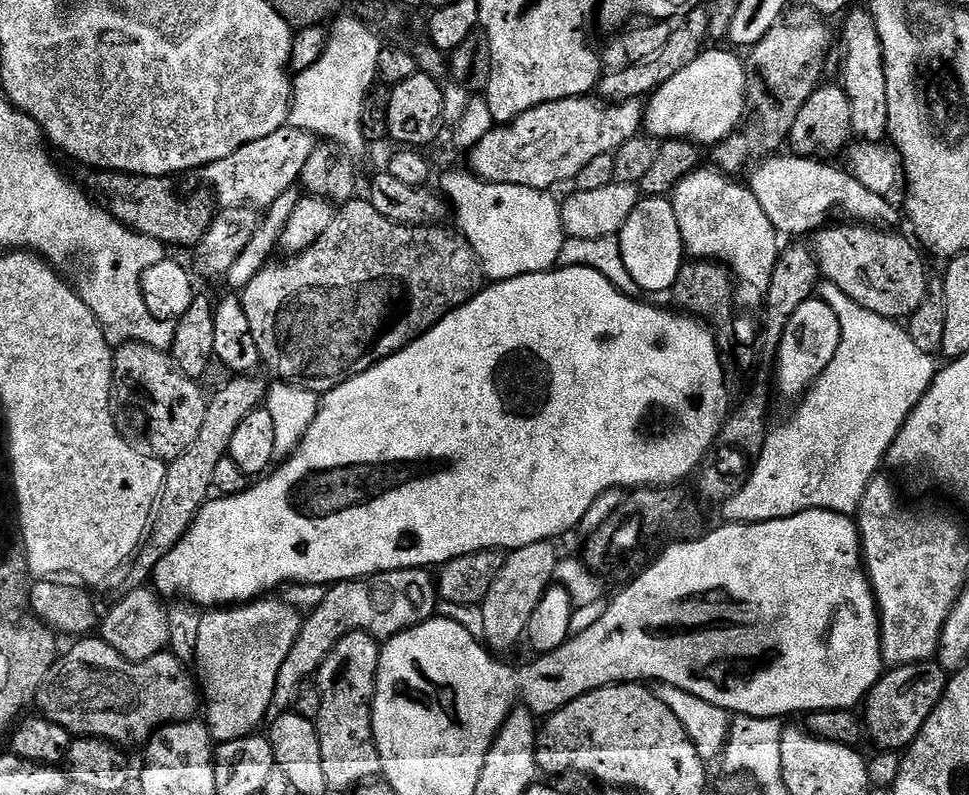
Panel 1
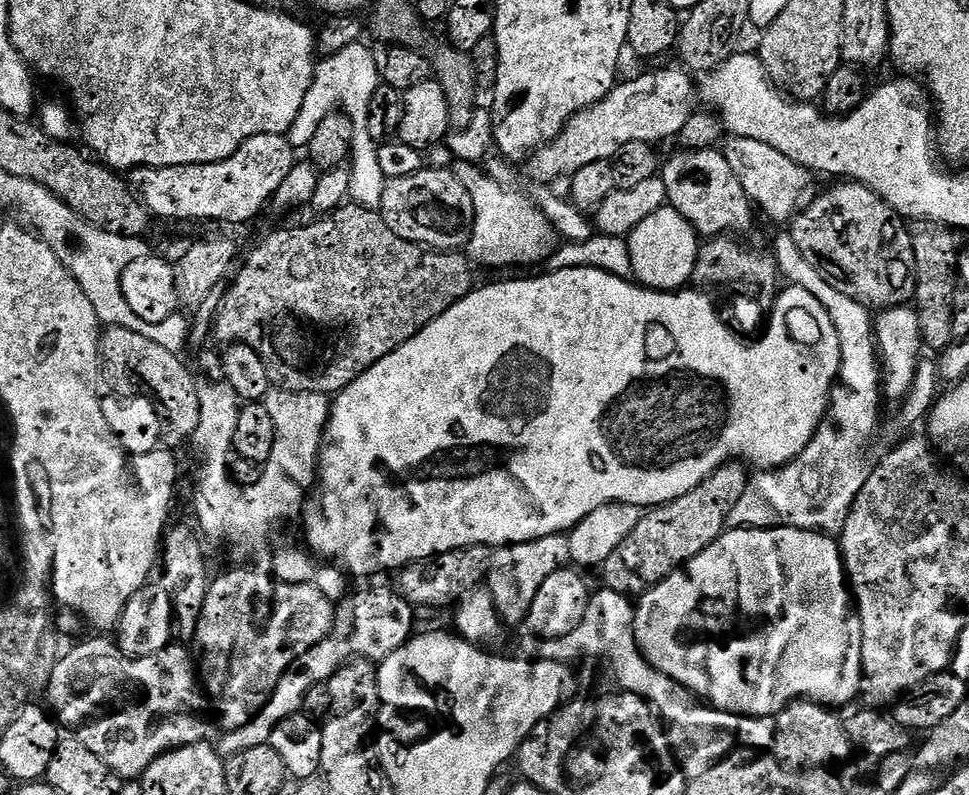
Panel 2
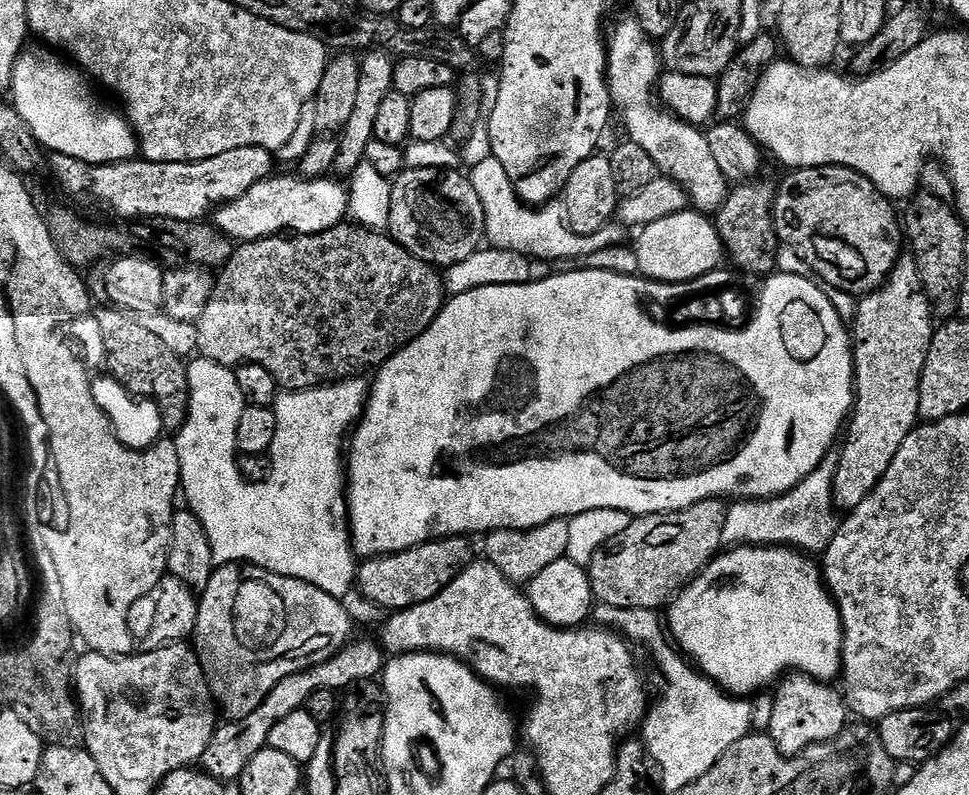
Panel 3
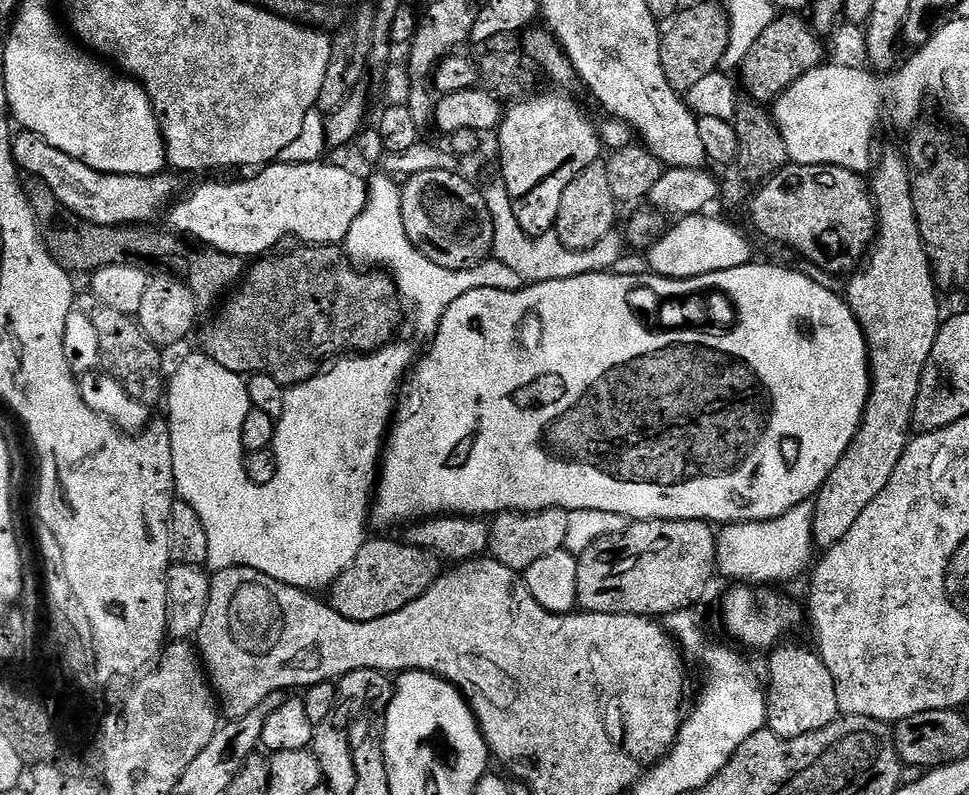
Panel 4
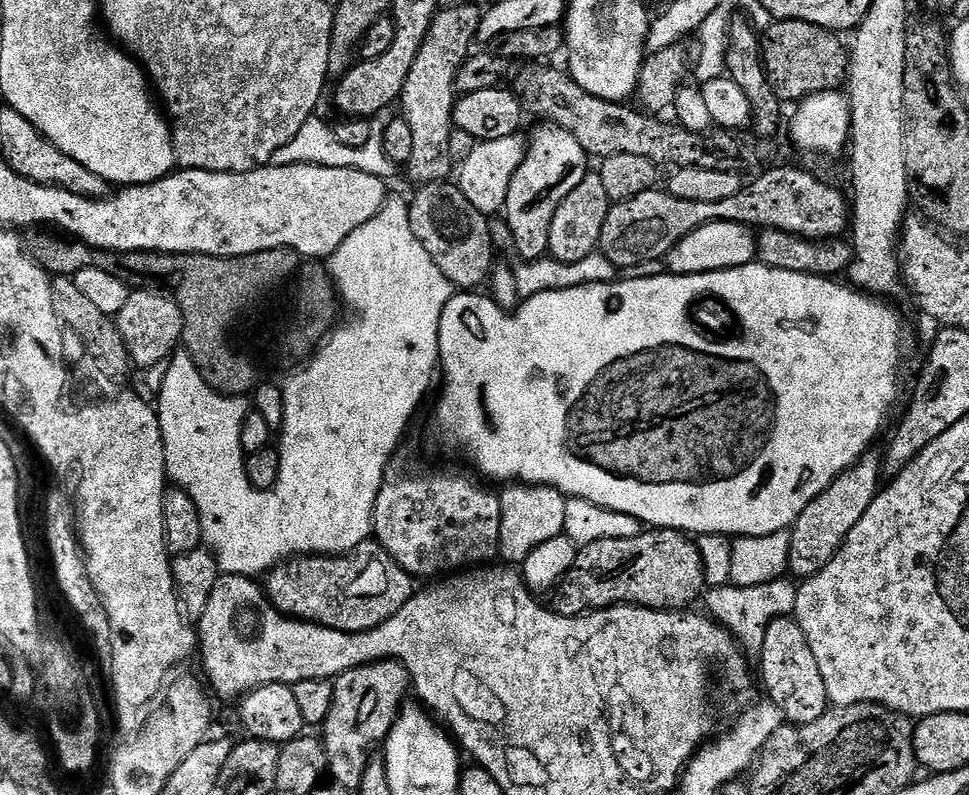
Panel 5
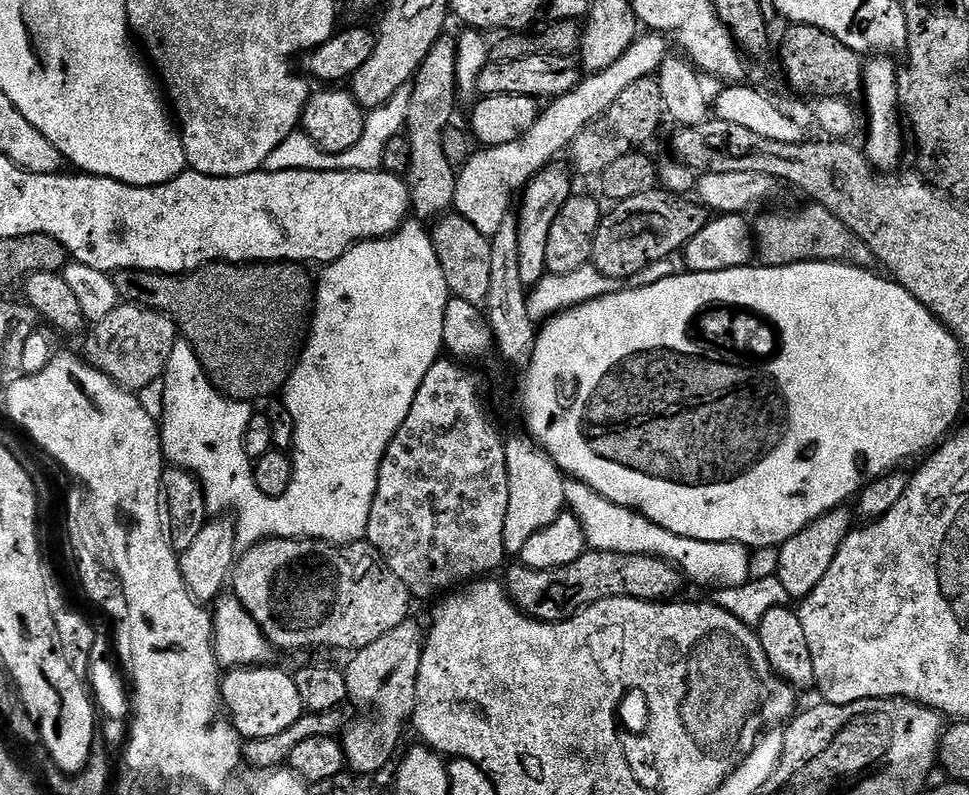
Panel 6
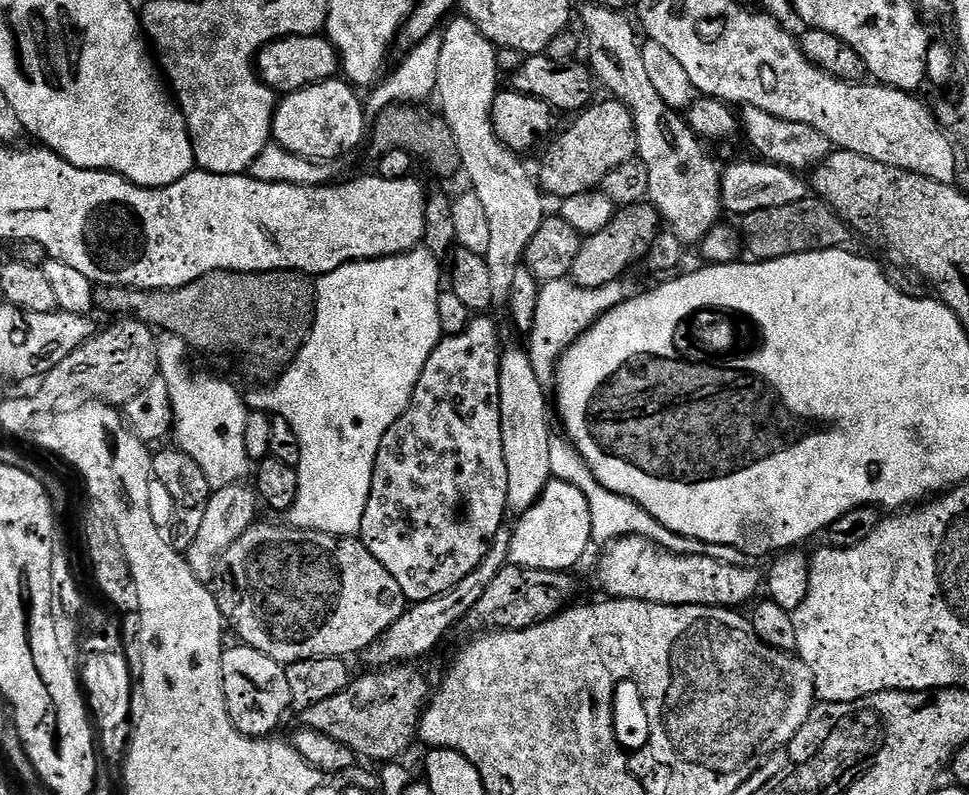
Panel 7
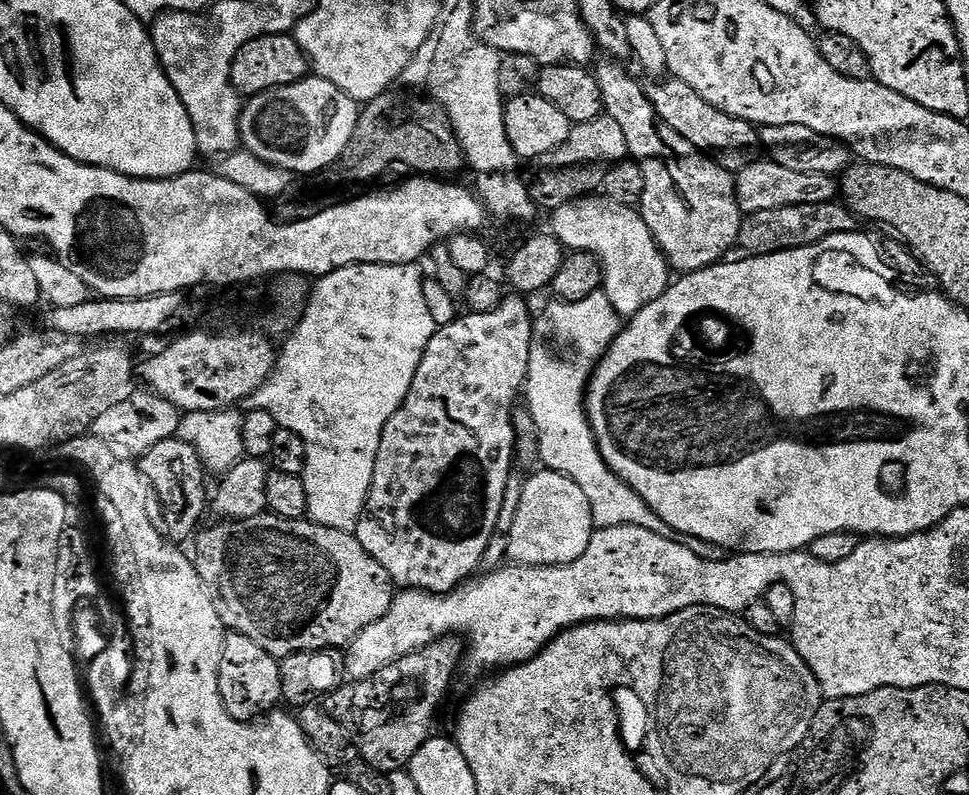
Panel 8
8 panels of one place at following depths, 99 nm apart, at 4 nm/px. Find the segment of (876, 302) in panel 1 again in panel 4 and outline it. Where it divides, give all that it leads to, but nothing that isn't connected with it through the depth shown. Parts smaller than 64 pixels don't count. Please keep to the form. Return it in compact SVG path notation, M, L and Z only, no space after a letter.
M789 163L752 193L751 208L752 224L766 239L781 240L786 247L805 256L805 261L815 264L821 273L833 272L836 276L843 272L855 273L874 243L876 203L872 201L869 181L861 173L851 172L842 166Z

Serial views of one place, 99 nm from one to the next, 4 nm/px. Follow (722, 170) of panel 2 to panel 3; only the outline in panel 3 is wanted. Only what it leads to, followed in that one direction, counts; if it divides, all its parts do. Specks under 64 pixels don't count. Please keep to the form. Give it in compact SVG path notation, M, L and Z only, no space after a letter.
M628 18L622 21L613 32L611 29L606 40L606 47L608 49L608 92L612 95L612 103L619 119L620 116L624 119L624 128L628 131L627 139L633 144L642 146L642 150L646 150L646 154L654 158L659 175L668 176L684 187L691 207L695 211L715 214L724 204L724 199L728 197L730 181L726 178L726 174L722 174L722 169L710 150L707 135L697 125L679 120L667 108L654 102L654 89L662 75L662 56L652 37L646 34L646 30L642 30L642 26L635 18Z

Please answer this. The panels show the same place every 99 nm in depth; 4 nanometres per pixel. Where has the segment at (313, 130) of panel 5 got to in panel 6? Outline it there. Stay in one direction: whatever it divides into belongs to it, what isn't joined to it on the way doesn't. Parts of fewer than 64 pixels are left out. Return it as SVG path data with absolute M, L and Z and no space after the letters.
M410 86L398 90L390 102L381 107L373 108L364 117L364 133L350 150L341 152L327 152L322 150L302 130L297 130L288 135L274 150L270 150L270 158L266 158L263 171L281 172L282 170L314 170L315 172L378 172L382 169L382 155L386 150L386 142L394 135L392 128L392 114L406 116L410 108Z

